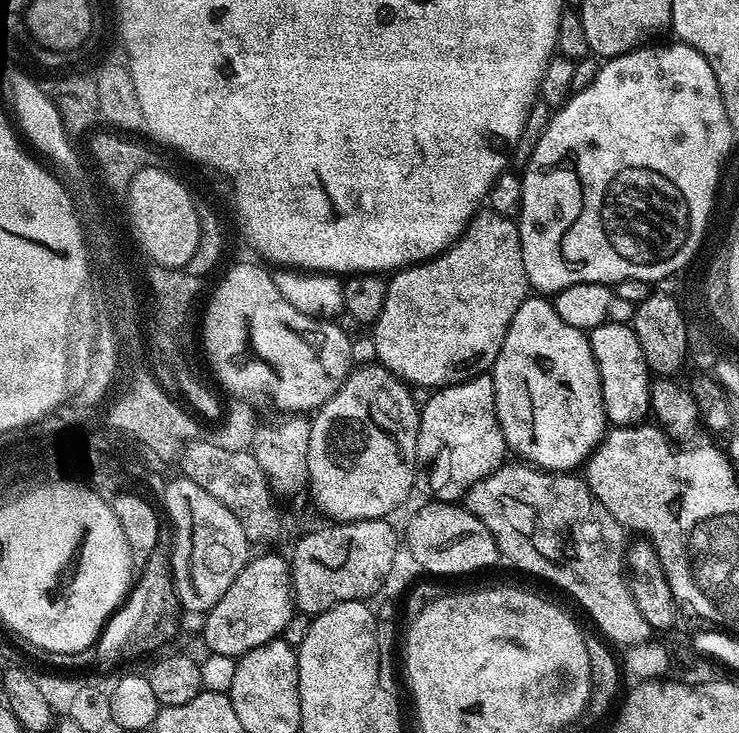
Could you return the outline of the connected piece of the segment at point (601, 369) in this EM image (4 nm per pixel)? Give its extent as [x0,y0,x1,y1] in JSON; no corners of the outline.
[587,322,650,426]

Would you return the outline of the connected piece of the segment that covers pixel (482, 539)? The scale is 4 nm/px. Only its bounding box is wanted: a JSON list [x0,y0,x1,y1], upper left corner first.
[406,502,501,577]

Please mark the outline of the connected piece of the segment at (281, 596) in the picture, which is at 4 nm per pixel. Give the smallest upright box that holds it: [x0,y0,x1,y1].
[203,555,294,657]

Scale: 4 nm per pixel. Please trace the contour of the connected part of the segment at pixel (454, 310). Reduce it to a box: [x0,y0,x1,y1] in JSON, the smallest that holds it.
[370,210,530,390]

